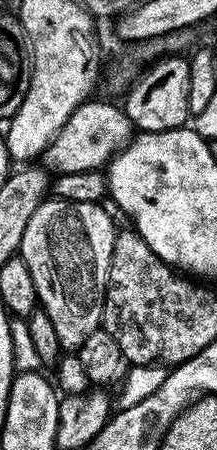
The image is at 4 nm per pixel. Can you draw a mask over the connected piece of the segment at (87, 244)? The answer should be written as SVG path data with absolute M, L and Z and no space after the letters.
M46 199L31 215L27 222L27 231L23 231L23 243L19 256L31 270L31 279L35 283L40 308L51 315L51 324L59 335L62 350L77 351L92 332L102 328L101 313L105 310L105 289L109 285L111 251L115 236L114 218L103 211L100 203L75 203Z

